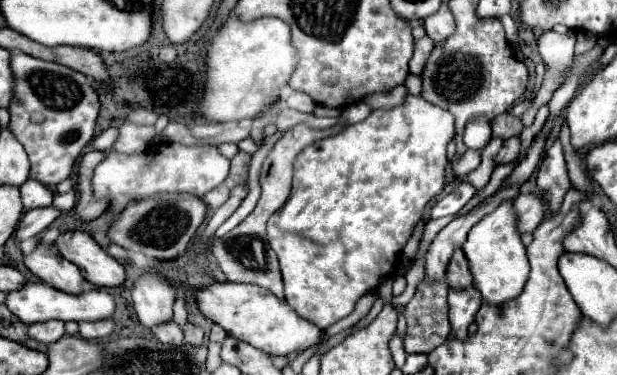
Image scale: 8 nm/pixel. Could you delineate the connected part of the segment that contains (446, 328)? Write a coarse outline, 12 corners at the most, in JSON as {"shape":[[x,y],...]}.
{"shape":[[424,279],[406,305],[406,353],[450,335],[448,283]]}

